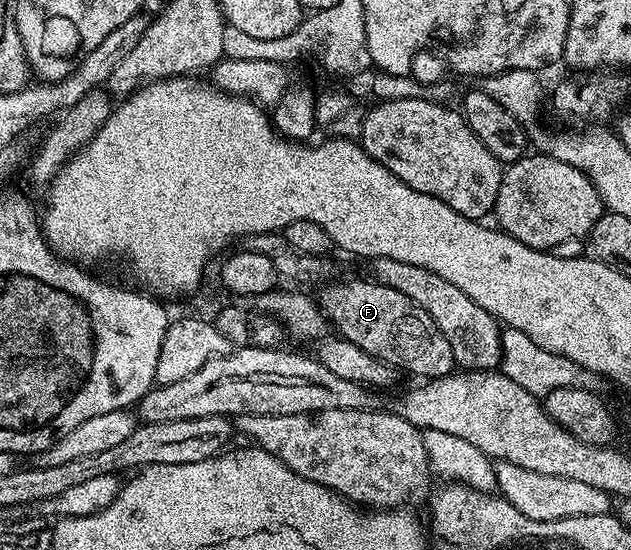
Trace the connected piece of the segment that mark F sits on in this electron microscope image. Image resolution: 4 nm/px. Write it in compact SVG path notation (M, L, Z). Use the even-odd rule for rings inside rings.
M357 278L354 282L340 282L334 280L320 287L319 305L325 311L325 317L331 323L340 337L346 338L351 344L363 348L365 352L371 352L379 360L389 363L398 371L406 370L409 374L418 374L421 380L428 380L439 377L447 377L454 373L457 362L452 355L451 345L447 342L447 337L436 326L435 320L419 306L412 302L407 296L395 288L384 286L376 280L364 282Z

